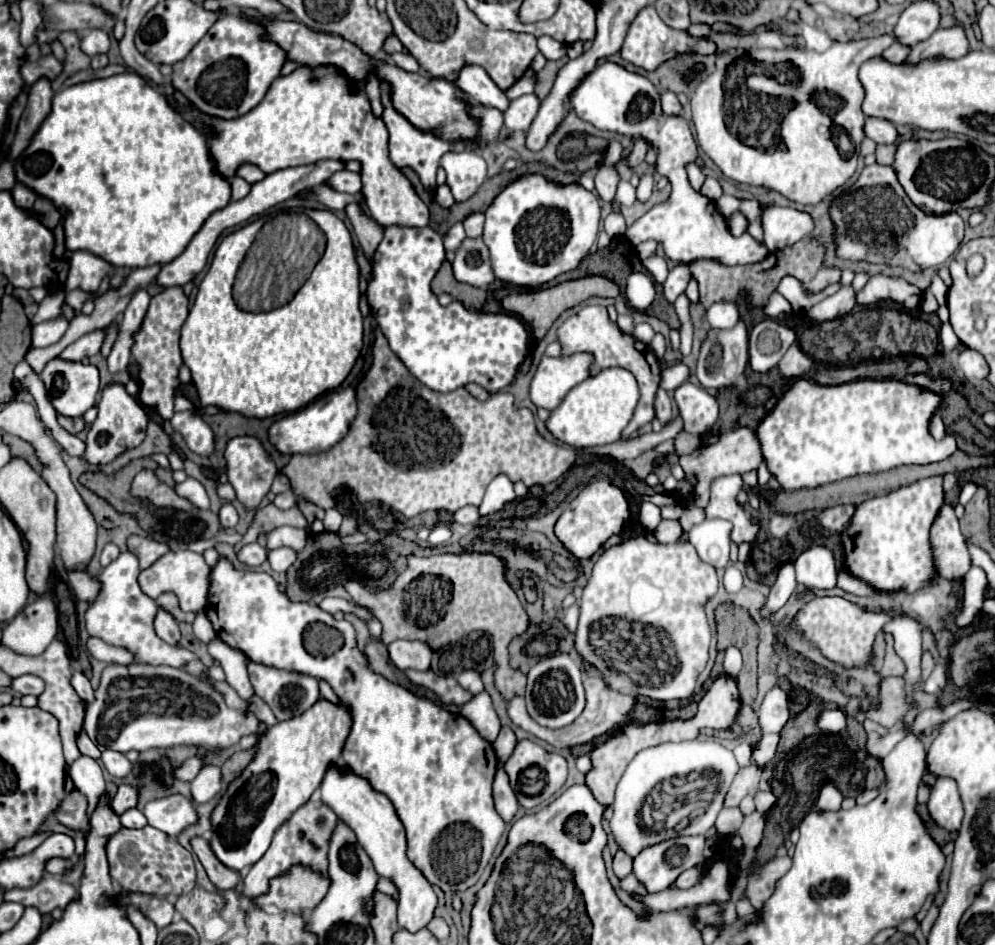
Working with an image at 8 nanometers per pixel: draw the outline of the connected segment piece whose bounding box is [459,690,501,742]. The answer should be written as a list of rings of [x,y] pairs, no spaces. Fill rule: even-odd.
[[[483,690],[481,694],[473,696],[467,704],[461,706],[461,712],[459,712],[463,718],[469,720],[469,724],[489,742],[493,742],[501,730],[501,724],[499,724],[499,718],[495,714],[495,708],[491,704],[491,698],[489,694]]]

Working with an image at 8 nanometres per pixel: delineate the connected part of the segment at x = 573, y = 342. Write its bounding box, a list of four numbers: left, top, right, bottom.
[557,306,661,438]

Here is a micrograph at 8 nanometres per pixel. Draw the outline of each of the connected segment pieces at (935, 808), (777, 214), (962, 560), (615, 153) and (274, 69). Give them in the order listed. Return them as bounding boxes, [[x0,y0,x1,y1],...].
[[927,778,963,832],[761,206,813,252],[931,504,971,580],[603,142,623,166],[173,14,287,120]]

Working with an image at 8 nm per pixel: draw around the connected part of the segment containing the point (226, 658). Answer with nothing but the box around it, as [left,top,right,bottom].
[207,638,255,700]

